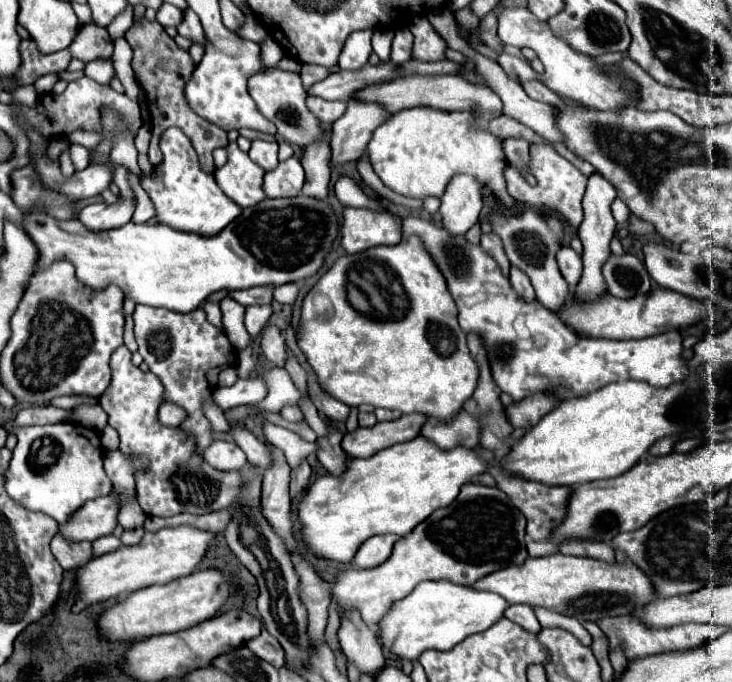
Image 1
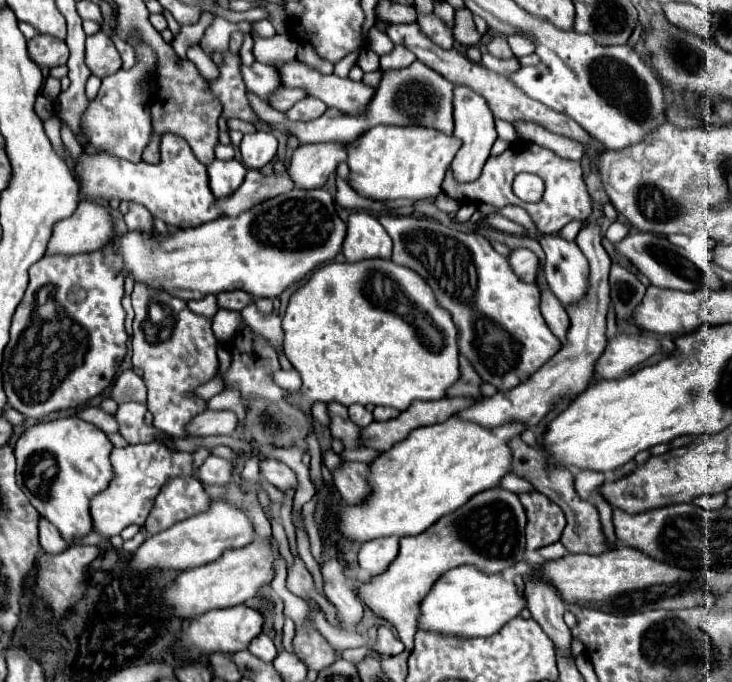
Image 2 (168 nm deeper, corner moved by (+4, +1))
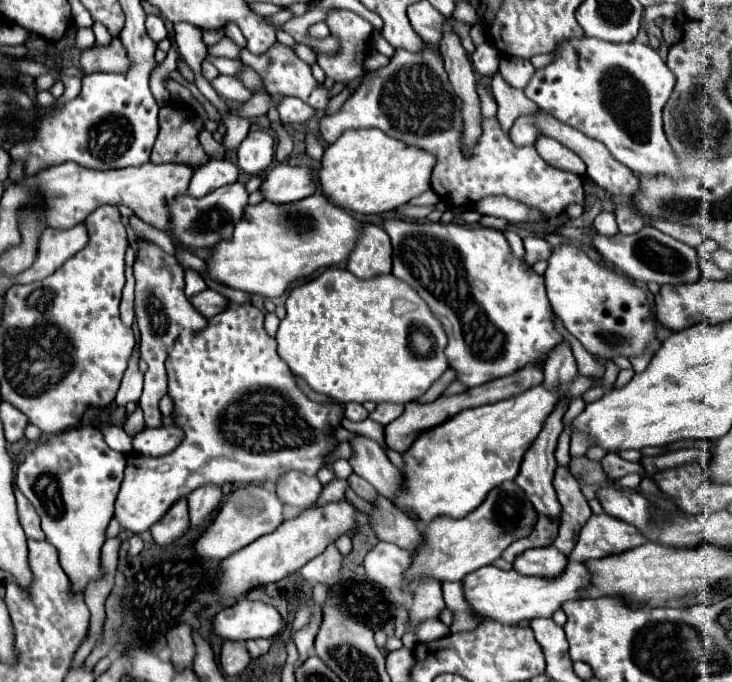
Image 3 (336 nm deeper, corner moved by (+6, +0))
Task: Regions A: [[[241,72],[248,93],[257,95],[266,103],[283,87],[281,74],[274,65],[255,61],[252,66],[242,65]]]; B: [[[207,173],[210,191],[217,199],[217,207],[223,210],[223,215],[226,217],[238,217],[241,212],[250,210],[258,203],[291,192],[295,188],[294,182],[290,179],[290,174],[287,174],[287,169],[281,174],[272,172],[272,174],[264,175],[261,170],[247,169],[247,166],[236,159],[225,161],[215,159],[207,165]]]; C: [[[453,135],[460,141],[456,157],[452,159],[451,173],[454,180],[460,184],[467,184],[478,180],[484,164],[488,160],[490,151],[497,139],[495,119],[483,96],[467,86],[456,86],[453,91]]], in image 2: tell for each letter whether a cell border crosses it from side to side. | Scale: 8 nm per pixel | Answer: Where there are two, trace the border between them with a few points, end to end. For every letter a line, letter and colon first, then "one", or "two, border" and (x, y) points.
A: one
B: two, border (247, 169), (243, 180), (232, 193), (225, 197), (216, 198)
C: one

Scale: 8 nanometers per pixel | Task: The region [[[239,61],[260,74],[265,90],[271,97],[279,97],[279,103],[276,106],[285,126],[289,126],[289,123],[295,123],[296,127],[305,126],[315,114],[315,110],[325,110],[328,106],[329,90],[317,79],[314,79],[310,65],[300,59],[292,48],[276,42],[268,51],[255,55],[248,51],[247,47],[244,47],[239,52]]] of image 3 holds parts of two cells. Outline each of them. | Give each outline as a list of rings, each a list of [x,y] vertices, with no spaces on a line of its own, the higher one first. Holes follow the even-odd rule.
[[[276,42],[268,51],[255,55],[248,51],[247,47],[244,47],[239,52],[239,61],[246,66],[252,67],[252,70],[260,74],[265,90],[271,97],[296,97],[315,110],[325,110],[326,106],[328,106],[329,90],[317,79],[314,79],[310,65],[300,59],[292,48]]]
[[[296,97],[279,98],[279,103],[276,106],[278,113],[280,113],[280,119],[285,126],[289,126],[289,123],[295,123],[294,126],[296,127],[305,126],[315,114],[315,109]]]

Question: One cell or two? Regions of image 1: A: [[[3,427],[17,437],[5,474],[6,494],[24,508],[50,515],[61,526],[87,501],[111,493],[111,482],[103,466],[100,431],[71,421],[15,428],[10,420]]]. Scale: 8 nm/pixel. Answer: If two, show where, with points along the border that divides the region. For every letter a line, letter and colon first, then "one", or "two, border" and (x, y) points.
A: one

